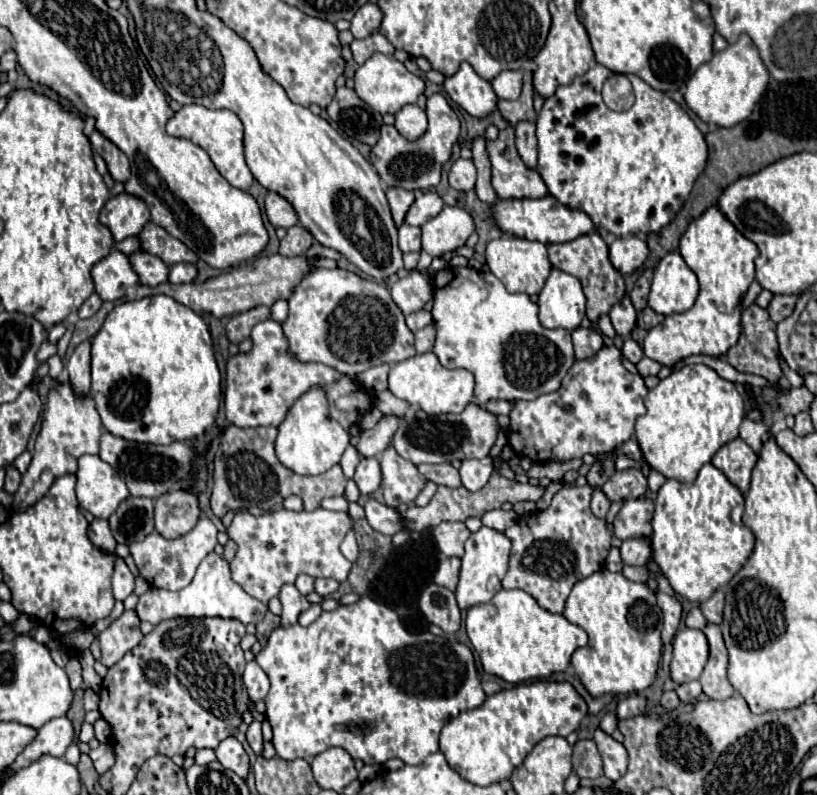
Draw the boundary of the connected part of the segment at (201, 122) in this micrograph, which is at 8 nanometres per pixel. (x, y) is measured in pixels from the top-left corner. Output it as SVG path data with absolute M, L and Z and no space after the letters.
M184 105L180 111L174 113L174 117L168 121L166 125L166 131L174 137L180 137L180 139L188 139L192 143L196 143L198 147L202 147L212 163L216 165L218 173L232 185L232 187L238 187L242 191L246 191L252 181L254 181L254 175L252 171L248 169L246 161L244 161L244 147L242 147L242 137L244 137L244 131L242 131L242 123L240 119L236 117L236 113L232 113L230 109L206 109L202 105Z

